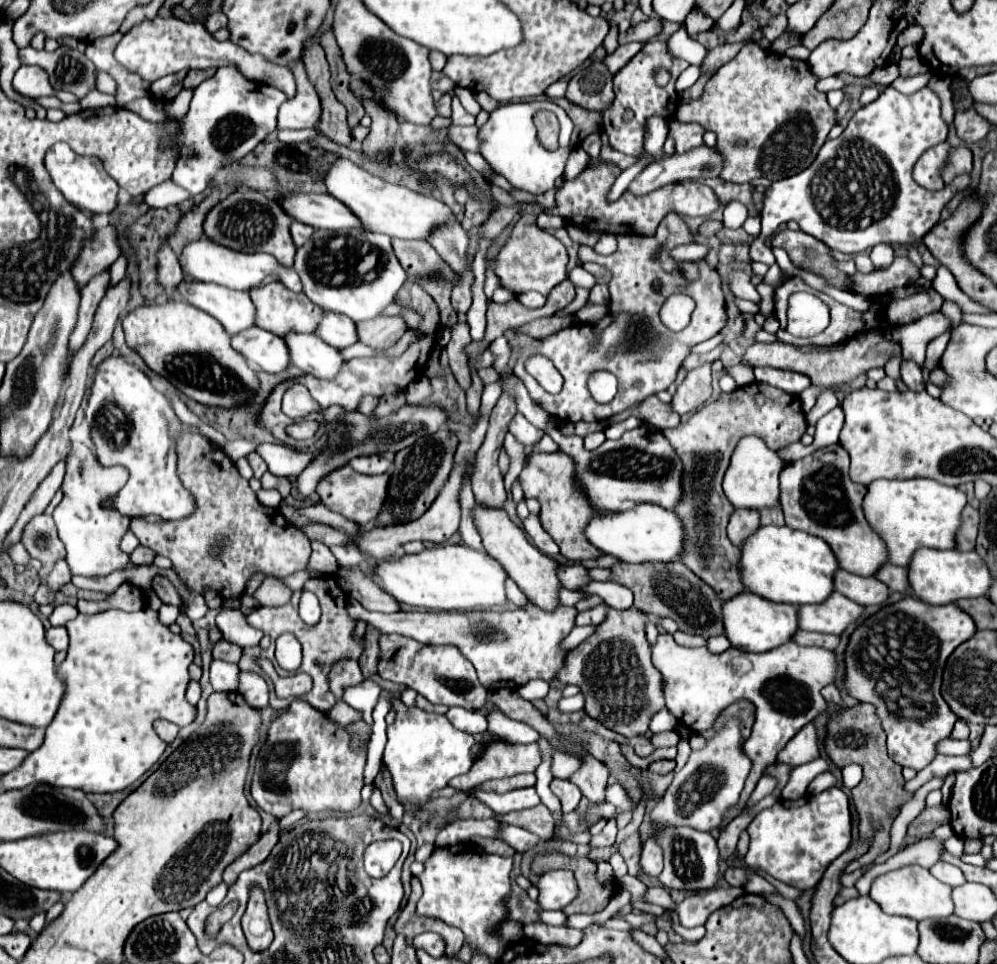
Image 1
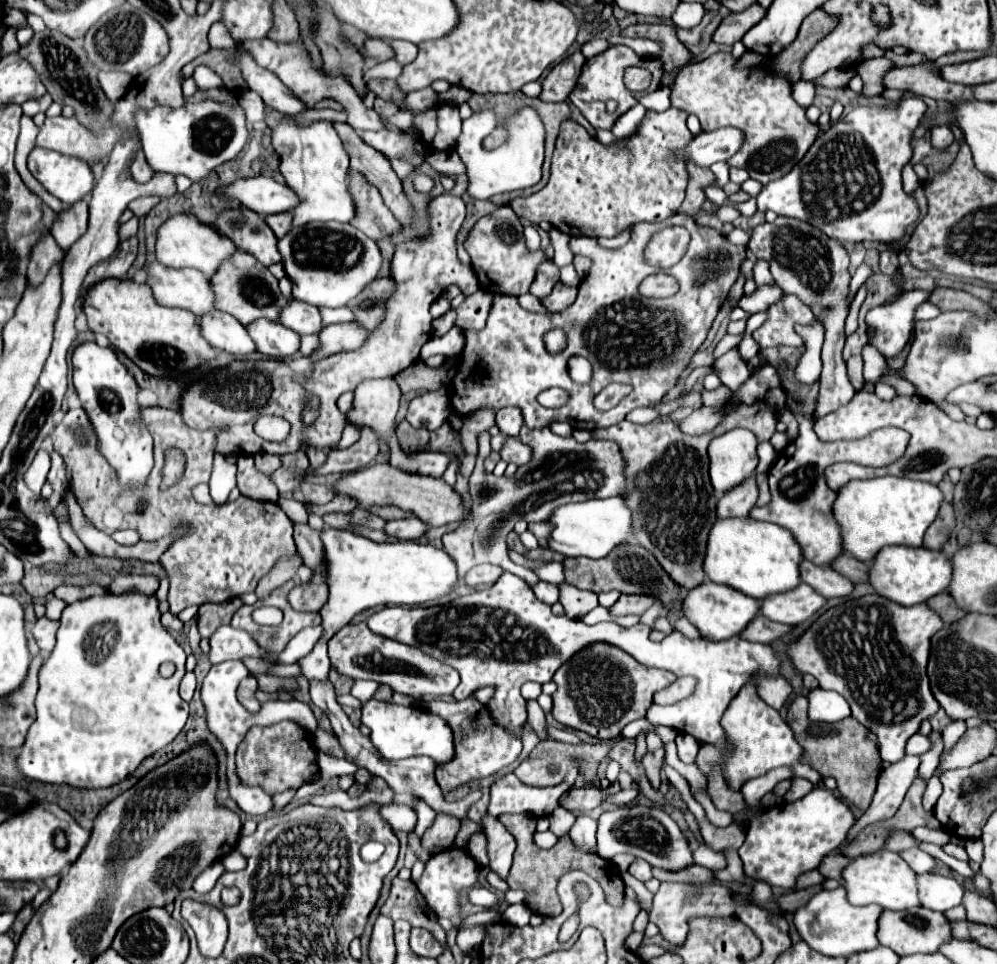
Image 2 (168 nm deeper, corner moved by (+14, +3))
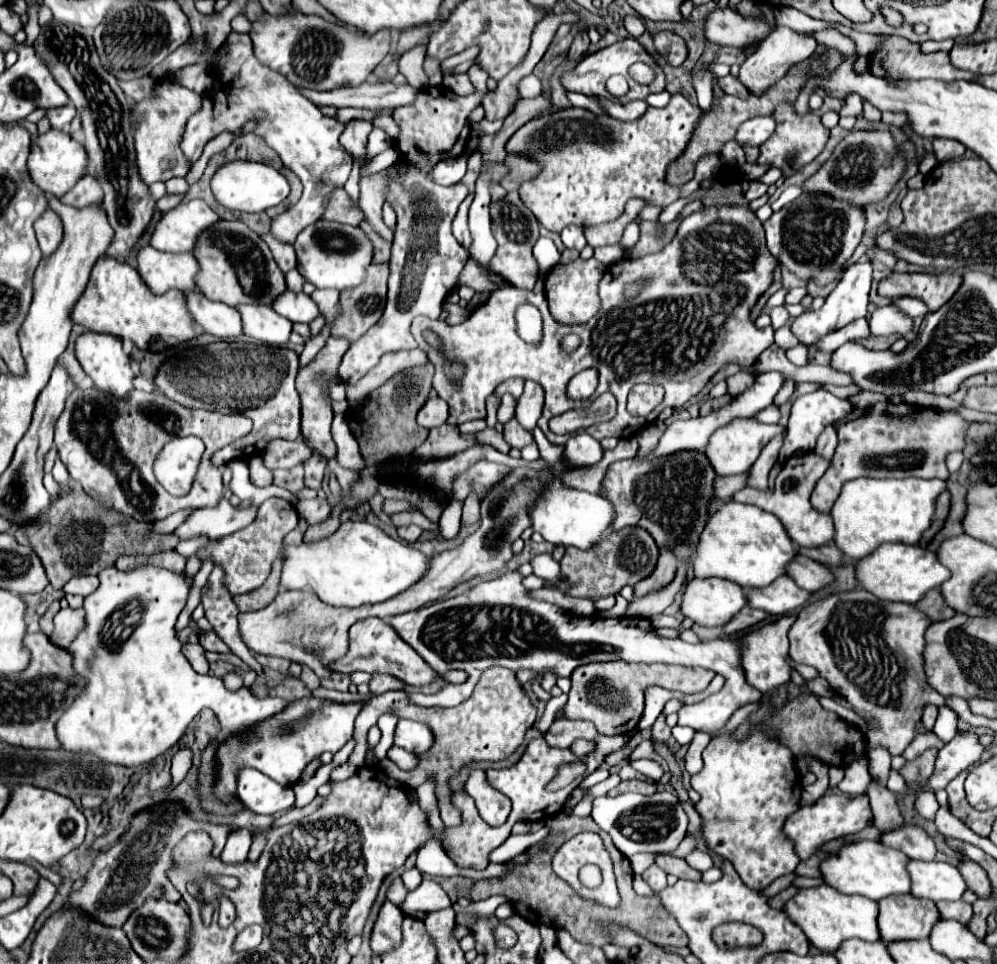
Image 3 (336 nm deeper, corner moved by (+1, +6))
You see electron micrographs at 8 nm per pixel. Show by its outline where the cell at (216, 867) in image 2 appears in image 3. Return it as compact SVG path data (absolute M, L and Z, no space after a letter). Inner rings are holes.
M234 830L228 836L228 842L224 846L224 852L222 852L220 860L226 862L226 864L234 864L234 862L246 860L246 854L250 850L250 844L252 844L250 830Z

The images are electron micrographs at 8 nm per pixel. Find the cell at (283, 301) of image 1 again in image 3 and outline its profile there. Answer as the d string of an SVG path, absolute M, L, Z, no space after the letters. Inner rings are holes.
M218 220L198 236L198 248L194 248L198 260L198 288L210 300L224 302L228 306L238 304L266 304L286 290L284 274L278 270L266 242L240 220Z

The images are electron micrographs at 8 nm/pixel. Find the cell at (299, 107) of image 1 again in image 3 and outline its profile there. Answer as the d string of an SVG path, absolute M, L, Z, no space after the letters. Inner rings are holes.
M290 6L290 12L282 16L270 16L268 12L260 12L260 16L252 22L250 28L250 38L254 42L254 56L268 66L270 70L280 72L286 76L294 86L298 88L310 88L310 90L334 90L342 86L358 86L368 80L372 70L382 64L388 54L390 54L390 30L380 30L372 36L360 34L354 28L334 22L330 24L328 20L322 20L320 16L306 16L298 12L294 6Z

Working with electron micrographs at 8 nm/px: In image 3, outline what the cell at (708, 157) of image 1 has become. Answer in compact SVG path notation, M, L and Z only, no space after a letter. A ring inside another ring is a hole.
M758 116L758 118L752 118L748 122L744 122L740 128L738 128L738 134L736 134L736 140L744 146L760 146L762 142L766 142L772 132L776 128L776 120L772 116Z

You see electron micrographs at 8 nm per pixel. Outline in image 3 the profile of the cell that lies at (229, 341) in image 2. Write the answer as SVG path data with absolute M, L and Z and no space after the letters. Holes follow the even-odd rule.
M186 292L186 308L190 310L190 316L208 334L214 334L220 340L232 342L242 336L242 320L238 310L208 300L202 292Z

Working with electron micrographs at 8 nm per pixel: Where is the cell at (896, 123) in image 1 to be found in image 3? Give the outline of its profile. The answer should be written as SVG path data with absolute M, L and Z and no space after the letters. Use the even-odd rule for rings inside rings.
M848 132L848 136L836 146L830 160L804 182L804 192L824 192L840 200L854 202L866 208L872 202L884 198L892 186L902 178L904 162L896 150L890 132Z

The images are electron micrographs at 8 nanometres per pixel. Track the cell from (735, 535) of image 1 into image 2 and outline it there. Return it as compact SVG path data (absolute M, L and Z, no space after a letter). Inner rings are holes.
M755 477L747 479L743 485L723 493L717 503L717 517L727 519L727 517L747 517L749 511L753 509L757 501L757 485Z

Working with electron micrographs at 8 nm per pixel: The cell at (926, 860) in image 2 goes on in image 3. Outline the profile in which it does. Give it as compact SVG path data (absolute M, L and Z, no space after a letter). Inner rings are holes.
M902 824L896 832L880 832L880 842L916 860L934 860L936 854L934 840L916 824Z

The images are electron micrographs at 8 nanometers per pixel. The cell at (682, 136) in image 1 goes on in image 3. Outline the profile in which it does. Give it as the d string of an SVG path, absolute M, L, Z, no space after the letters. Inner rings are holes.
M674 94L668 106L648 108L634 122L622 122L604 114L598 116L586 108L568 108L550 116L532 118L506 142L508 154L526 156L540 164L540 172L534 178L522 182L518 188L520 196L524 196L522 202L534 212L546 230L558 234L570 224L592 226L616 220L630 198L644 198L652 206L668 206L678 200L680 190L666 184L666 168L684 152L700 114L702 110L698 106L692 106L684 96Z

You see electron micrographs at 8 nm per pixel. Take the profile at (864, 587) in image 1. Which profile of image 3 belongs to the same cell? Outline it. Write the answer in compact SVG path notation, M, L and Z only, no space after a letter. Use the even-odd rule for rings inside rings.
M800 554L786 566L786 574L800 588L806 588L808 592L816 592L816 590L828 586L834 580L832 572L826 566L814 562L814 560L806 558L806 556L800 556Z

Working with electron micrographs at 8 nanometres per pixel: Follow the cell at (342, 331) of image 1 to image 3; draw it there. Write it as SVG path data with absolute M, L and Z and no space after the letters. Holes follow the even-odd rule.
M286 290L282 296L278 296L278 300L274 300L272 310L276 310L280 316L288 318L290 322L312 322L320 310L314 304L314 300L304 294L304 292L290 292Z

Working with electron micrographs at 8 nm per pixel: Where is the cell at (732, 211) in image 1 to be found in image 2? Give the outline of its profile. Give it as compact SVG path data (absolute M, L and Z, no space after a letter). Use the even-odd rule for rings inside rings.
M715 163L715 165L711 165L711 171L715 173L713 187L723 189L729 183L729 167L727 167L727 163Z

